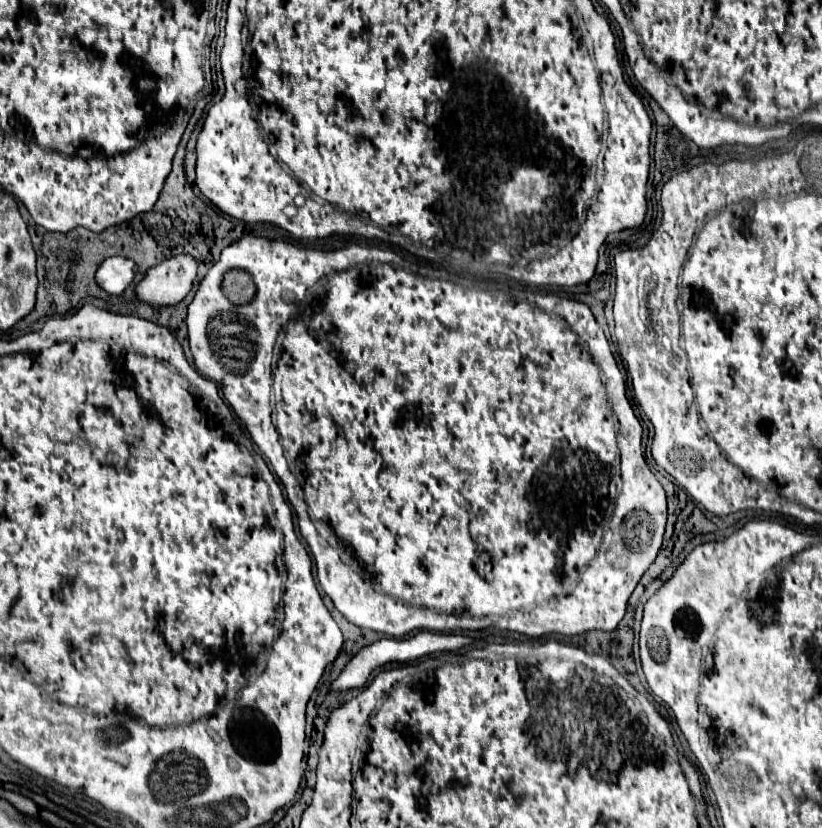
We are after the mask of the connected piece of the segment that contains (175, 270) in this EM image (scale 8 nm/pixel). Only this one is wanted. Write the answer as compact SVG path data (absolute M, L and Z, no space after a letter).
M177 254L147 270L135 292L149 304L179 304L197 278L197 260L191 254Z

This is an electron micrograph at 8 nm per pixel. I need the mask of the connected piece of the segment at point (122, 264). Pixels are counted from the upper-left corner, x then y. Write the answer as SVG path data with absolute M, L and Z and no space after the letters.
M123 256L107 258L95 274L97 284L113 296L121 296L125 288L133 282L133 278L135 278L135 262Z

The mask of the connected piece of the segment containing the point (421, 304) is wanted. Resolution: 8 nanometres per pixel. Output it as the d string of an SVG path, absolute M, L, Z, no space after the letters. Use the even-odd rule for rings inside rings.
M245 234L241 240L233 242L221 252L219 262L209 268L207 276L199 284L193 302L187 308L187 328L203 330L203 336L211 338L209 346L191 346L197 370L209 380L219 380L225 400L249 430L253 442L269 458L275 474L283 482L287 500L295 510L300 533L309 546L314 562L317 562L317 578L321 588L333 600L335 608L359 628L369 628L387 636L401 638L413 630L467 630L467 618L509 618L519 612L521 616L529 614L527 622L519 618L517 628L511 630L523 632L527 636L575 636L589 630L613 632L625 616L631 592L635 590L639 578L651 566L661 548L667 522L665 490L645 462L641 450L643 428L633 414L626 394L624 375L617 366L615 356L611 354L609 342L601 326L597 326L589 306L579 300L561 298L550 293L524 294L522 290L496 285L496 267L511 267L511 264L493 264L479 274L459 268L459 274L466 274L466 279L463 279L463 284L453 284L449 280L425 278L443 276L443 272L431 266L419 268L413 262L407 262L390 247L350 243L337 250L321 250L285 240L269 240ZM233 268L249 272L255 280L257 294L253 302L237 306L223 296L223 274Z

